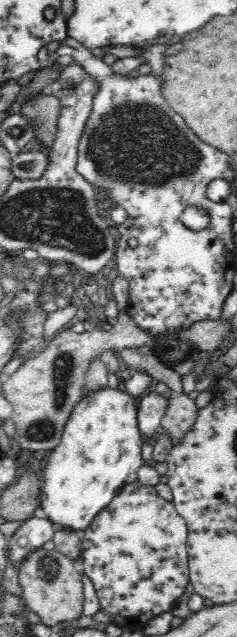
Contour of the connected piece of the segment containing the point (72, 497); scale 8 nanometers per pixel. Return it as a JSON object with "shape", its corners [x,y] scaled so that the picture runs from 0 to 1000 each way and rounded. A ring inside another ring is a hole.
{"shape":[[[451,606],[354,619],[342,631],[308,641],[253,695],[219,706],[186,730],[169,765],[165,805],[236,830],[274,829],[350,837],[397,818],[401,808],[418,807],[532,760],[582,754],[586,735],[616,727],[595,717],[608,695],[582,672],[582,642],[570,630],[574,625],[536,619],[536,614],[477,612]]]}

